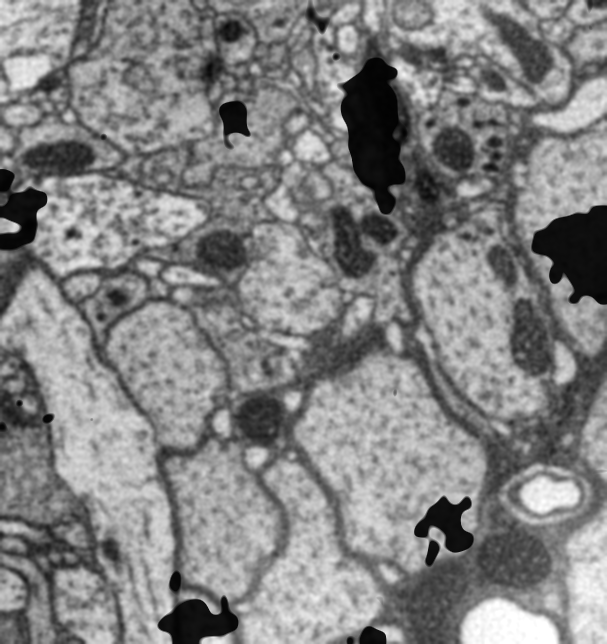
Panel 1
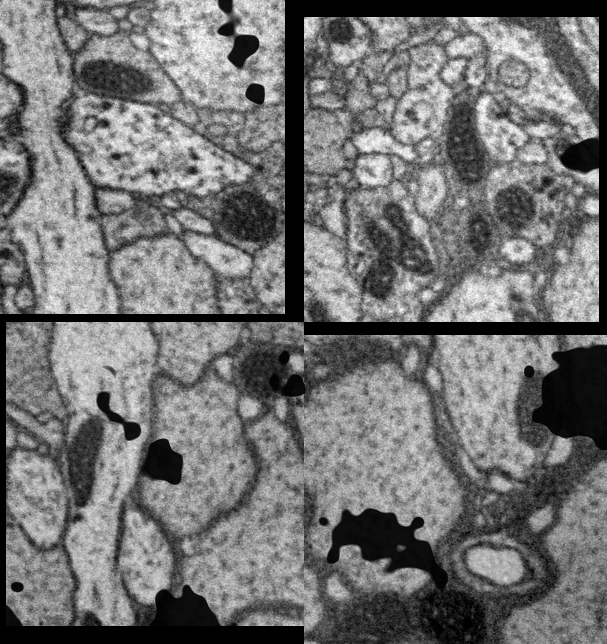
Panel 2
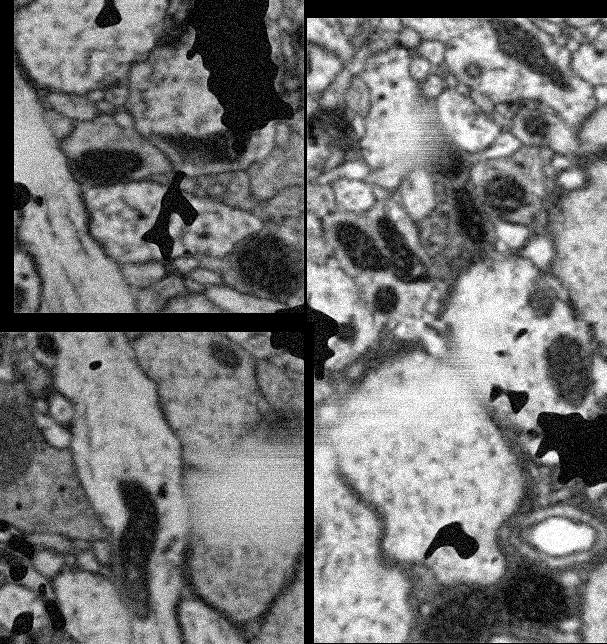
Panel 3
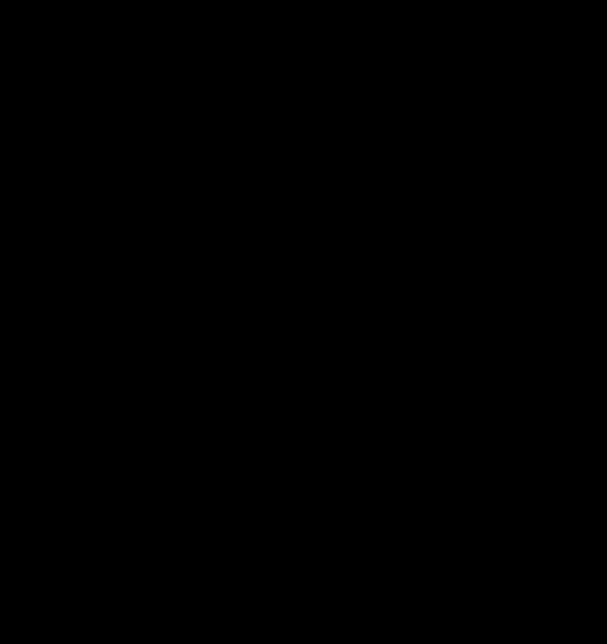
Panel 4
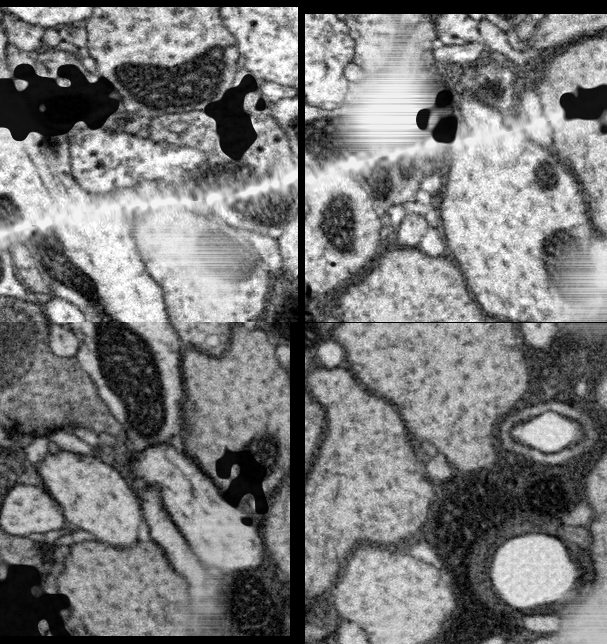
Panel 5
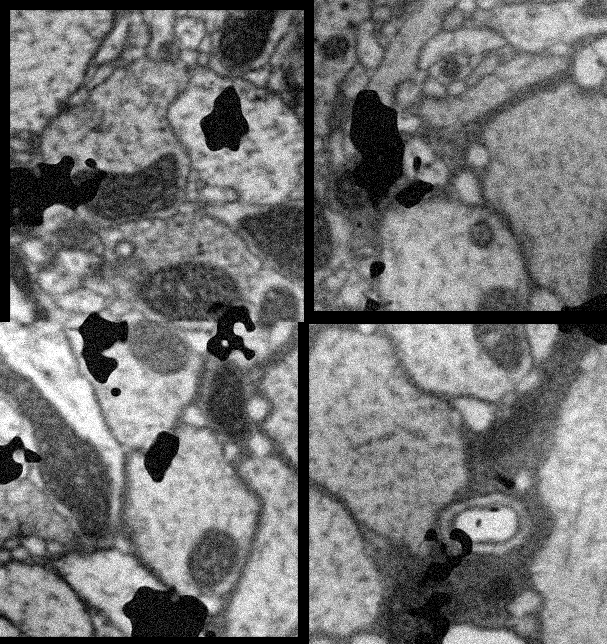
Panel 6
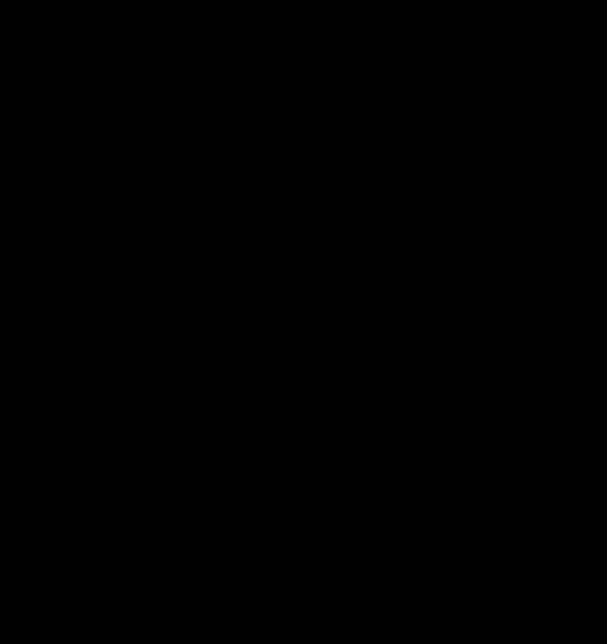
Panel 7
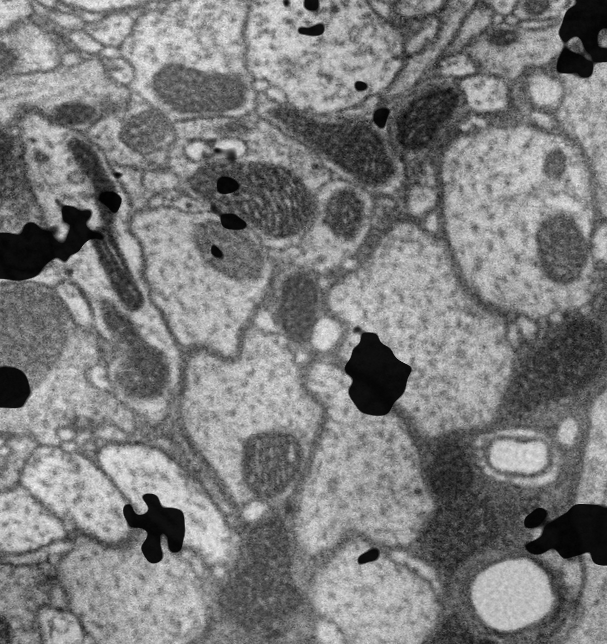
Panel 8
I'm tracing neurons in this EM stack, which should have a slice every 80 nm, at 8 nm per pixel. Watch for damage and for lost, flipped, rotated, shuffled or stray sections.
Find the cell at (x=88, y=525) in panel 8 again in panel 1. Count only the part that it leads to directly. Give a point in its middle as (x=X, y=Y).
(x=83, y=602)

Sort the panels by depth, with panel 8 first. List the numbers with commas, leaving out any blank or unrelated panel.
8, 6, 5, 3, 2, 1

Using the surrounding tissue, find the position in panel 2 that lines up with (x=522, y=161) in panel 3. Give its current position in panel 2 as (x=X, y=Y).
(x=540, y=173)

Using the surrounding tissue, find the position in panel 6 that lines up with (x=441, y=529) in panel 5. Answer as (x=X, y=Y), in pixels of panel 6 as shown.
(x=396, y=627)

